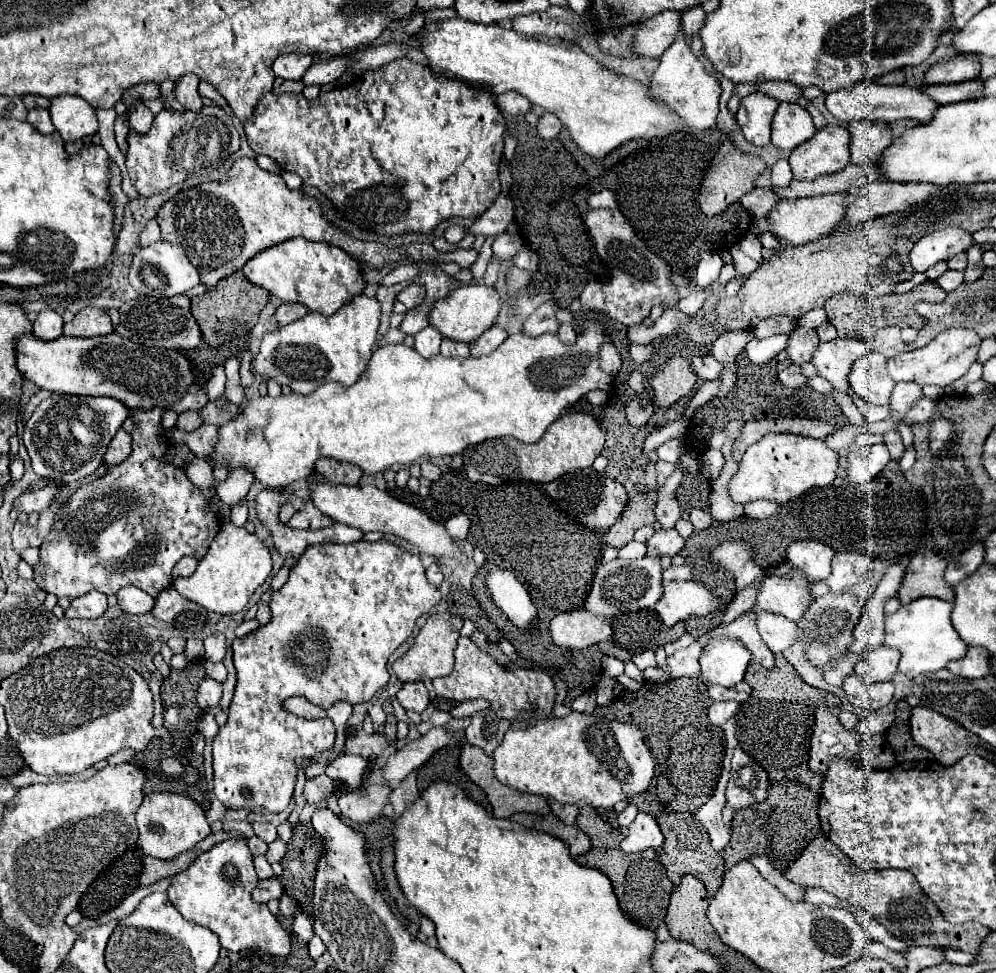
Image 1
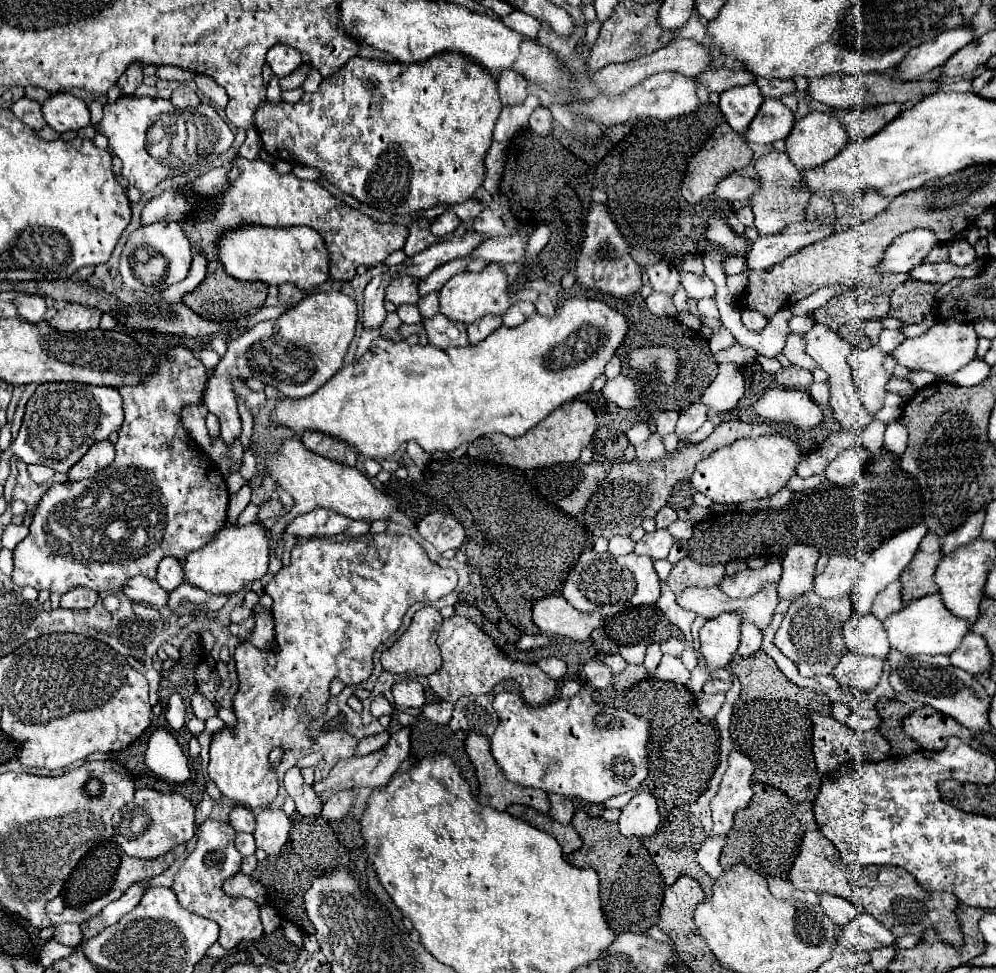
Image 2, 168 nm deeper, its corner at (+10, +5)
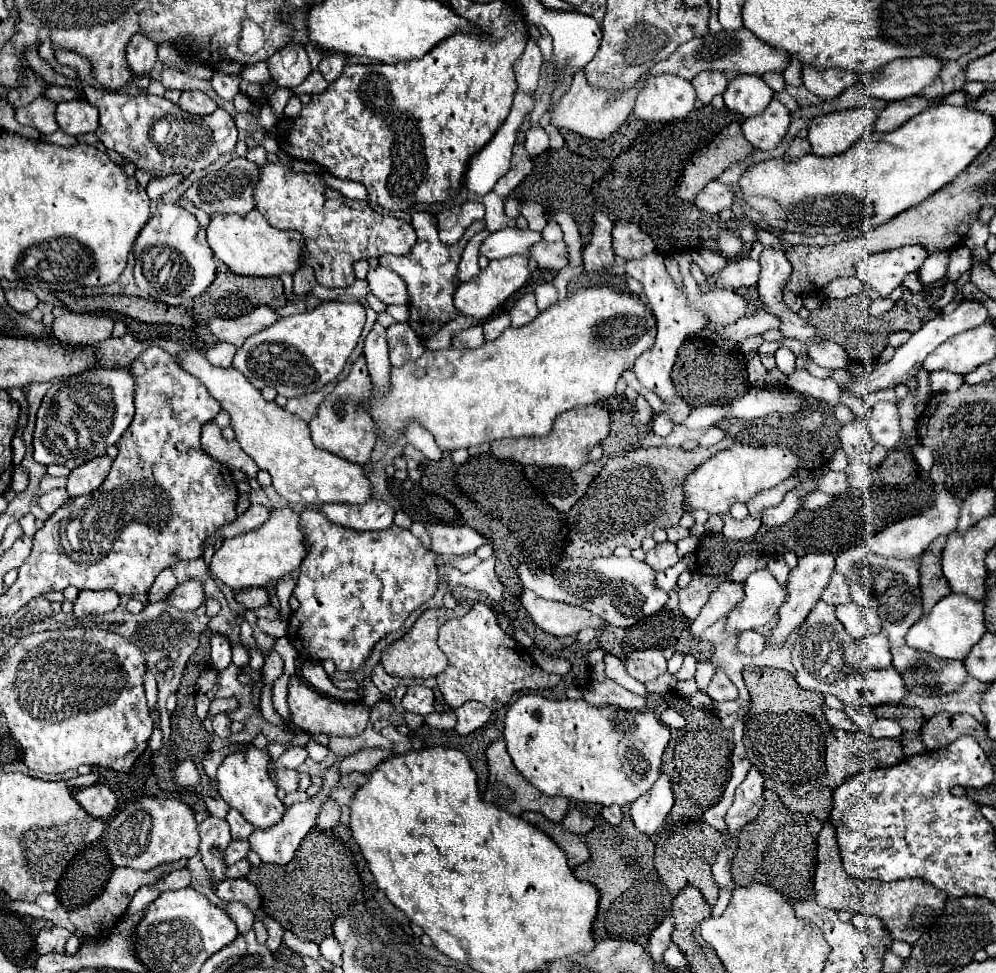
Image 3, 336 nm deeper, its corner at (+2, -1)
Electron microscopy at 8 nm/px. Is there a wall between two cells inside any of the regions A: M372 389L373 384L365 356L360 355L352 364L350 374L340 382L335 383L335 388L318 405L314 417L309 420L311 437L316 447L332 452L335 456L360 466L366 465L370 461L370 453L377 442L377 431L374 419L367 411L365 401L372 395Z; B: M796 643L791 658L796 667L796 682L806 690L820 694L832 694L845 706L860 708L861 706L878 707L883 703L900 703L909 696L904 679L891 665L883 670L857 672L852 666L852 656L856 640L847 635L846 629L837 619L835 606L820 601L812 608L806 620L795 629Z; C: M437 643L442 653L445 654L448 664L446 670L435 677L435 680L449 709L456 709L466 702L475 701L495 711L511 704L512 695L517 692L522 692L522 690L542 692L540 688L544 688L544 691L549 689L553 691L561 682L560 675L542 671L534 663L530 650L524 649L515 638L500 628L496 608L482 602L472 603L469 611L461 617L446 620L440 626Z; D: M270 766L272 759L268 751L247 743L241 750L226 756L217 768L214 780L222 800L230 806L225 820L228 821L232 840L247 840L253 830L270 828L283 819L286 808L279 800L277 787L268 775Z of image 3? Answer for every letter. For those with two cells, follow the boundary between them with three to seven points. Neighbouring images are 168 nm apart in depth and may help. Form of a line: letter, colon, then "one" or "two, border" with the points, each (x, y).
A: one
B: one
C: one
D: two, border (230, 808), (235, 808), (255, 828)

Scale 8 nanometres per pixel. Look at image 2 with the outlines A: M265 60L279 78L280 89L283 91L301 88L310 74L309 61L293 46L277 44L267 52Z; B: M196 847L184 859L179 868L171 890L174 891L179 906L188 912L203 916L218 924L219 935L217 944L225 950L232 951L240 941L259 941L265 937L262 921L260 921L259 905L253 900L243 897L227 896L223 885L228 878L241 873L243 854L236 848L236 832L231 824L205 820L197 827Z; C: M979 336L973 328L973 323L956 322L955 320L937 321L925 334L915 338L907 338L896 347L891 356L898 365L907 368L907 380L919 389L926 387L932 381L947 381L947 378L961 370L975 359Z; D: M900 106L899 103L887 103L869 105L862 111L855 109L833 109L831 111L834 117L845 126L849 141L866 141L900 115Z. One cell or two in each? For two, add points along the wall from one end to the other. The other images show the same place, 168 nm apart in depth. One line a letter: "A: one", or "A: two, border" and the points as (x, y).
A: two, border (304, 59), (296, 69), (279, 79)
B: one
C: two, border (910, 371), (915, 369), (927, 370), (936, 379)
D: one

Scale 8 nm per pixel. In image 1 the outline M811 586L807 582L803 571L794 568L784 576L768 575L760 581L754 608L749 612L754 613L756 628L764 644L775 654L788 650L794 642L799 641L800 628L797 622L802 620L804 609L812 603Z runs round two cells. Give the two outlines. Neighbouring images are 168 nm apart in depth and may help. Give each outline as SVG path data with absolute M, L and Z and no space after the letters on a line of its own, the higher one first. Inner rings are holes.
M794 568L784 576L768 575L760 581L755 610L769 611L771 614L784 615L790 621L802 620L804 609L812 603L811 586L803 571Z
M750 609L754 613L756 628L764 644L775 654L788 650L794 642L799 641L800 628L796 622L784 615L771 614L769 611Z

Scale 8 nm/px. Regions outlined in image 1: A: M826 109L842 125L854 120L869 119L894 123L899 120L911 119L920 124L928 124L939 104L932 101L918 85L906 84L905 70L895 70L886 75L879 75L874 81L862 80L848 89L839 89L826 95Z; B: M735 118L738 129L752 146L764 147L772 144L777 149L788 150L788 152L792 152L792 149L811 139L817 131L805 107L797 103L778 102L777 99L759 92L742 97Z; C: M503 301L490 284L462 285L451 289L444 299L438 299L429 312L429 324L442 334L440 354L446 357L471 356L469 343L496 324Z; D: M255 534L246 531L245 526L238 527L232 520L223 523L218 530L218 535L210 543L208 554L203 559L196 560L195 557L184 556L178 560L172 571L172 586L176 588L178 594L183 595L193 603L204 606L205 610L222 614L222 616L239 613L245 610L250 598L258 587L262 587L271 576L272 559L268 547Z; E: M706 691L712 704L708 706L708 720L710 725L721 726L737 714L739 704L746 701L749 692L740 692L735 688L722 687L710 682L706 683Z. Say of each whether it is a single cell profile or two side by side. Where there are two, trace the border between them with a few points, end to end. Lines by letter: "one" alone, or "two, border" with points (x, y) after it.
A: two, border (874, 81), (890, 85), (905, 84)
B: two, border (779, 102), (770, 123), (770, 143)
C: two, border (443, 338), (452, 338), (468, 344)
D: two, border (198, 560), (192, 574), (179, 577), (173, 582)
E: two, border (712, 702), (715, 700), (731, 699), (735, 700), (738, 704)

